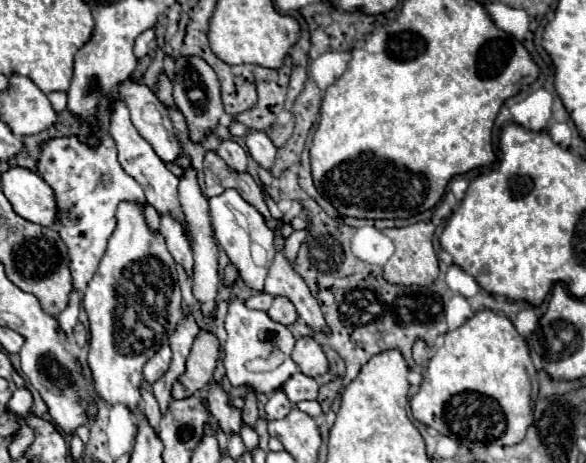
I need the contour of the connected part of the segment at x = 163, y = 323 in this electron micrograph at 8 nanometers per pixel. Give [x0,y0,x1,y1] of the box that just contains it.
[83,201,181,407]

